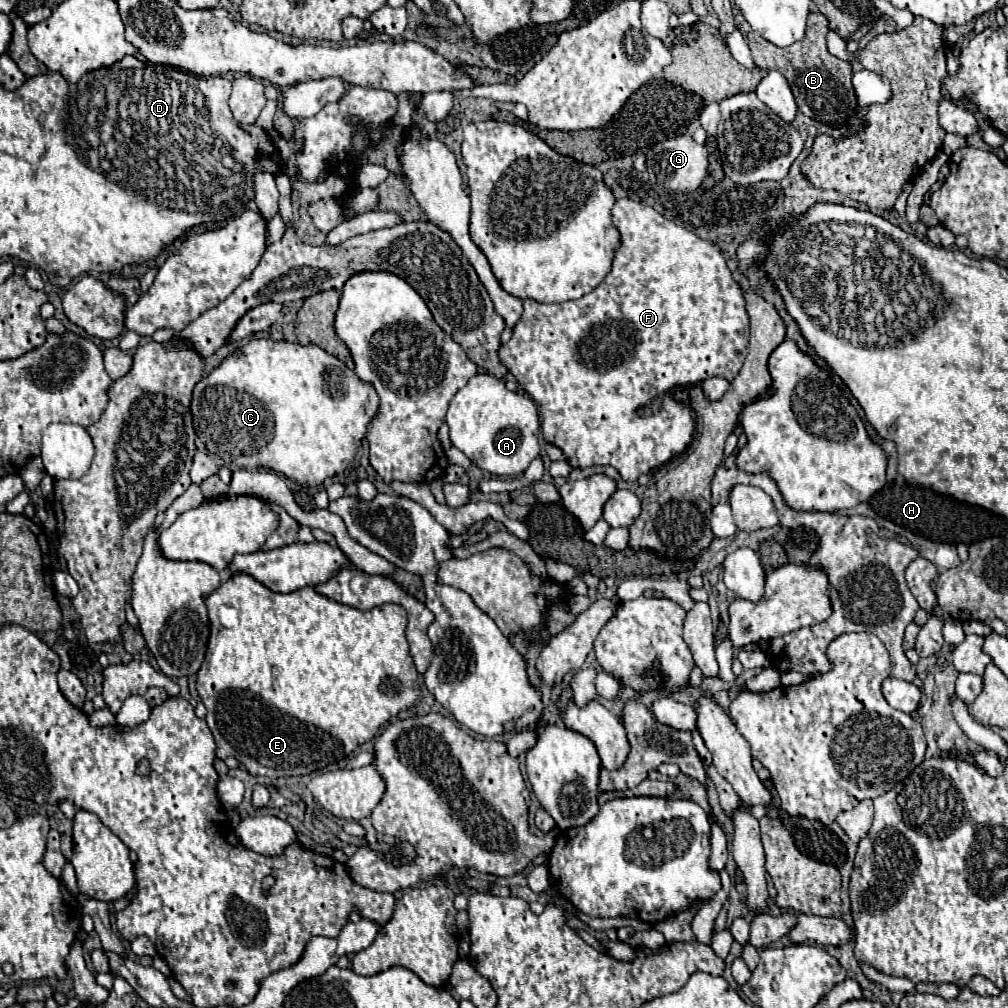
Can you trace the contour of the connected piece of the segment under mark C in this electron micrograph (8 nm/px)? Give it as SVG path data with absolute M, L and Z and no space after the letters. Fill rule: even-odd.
M251 339L247 345L243 345L235 353L227 355L207 377L203 377L195 385L191 413L193 413L193 425L195 425L197 437L207 447L207 451L217 455L219 459L223 459L223 461L229 459L235 465L245 467L245 469L247 467L265 467L265 469L271 469L275 473L285 475L287 479L299 483L301 487L315 487L315 485L321 485L327 477L343 473L351 465L351 461L357 453L357 447L361 445L361 439L367 435L367 425L369 425L371 417L377 413L377 405L379 405L379 397L377 397L377 391L373 389L373 385L361 381L347 365L343 365L335 355L329 355L321 347L289 343L289 341L273 341L273 339Z

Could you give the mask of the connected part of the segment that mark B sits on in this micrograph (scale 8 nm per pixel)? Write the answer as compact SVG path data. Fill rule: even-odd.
M811 11L809 19L807 19L807 29L805 29L805 37L801 41L797 41L791 47L775 47L773 43L765 41L759 33L747 31L745 35L745 27L749 27L749 23L743 19L741 13L737 13L735 17L735 25L737 29L743 33L743 37L749 43L753 61L757 67L761 69L777 69L779 73L783 73L793 89L797 107L803 115L809 115L813 119L819 119L823 123L831 123L831 125L845 125L847 117L853 115L853 105L857 105L853 87L851 87L851 65L847 61L841 61L837 57L833 57L827 51L827 43L825 43L825 35L829 31L829 23L825 19L823 13L819 11Z

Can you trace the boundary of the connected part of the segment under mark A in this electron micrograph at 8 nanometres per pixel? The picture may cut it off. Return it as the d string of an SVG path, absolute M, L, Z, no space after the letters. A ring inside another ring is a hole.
M477 373L451 399L447 411L451 445L493 475L515 477L523 473L539 455L539 415L529 395L513 393L503 381L487 373Z

